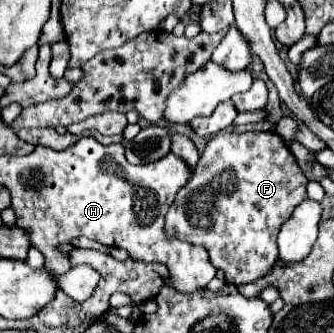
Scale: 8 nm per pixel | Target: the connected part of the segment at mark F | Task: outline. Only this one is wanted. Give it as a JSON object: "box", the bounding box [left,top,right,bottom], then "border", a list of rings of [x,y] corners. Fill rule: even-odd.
{"box":[164,130,306,284],"border":[[[224,130],[216,134],[196,164],[192,178],[178,190],[176,200],[172,202],[166,214],[164,234],[170,240],[184,240],[190,244],[200,244],[210,254],[212,264],[224,272],[226,282],[230,284],[248,284],[270,272],[278,258],[276,234],[290,218],[294,208],[306,200],[306,176],[302,174],[294,154],[288,150],[288,144],[274,132],[230,132]]]}

